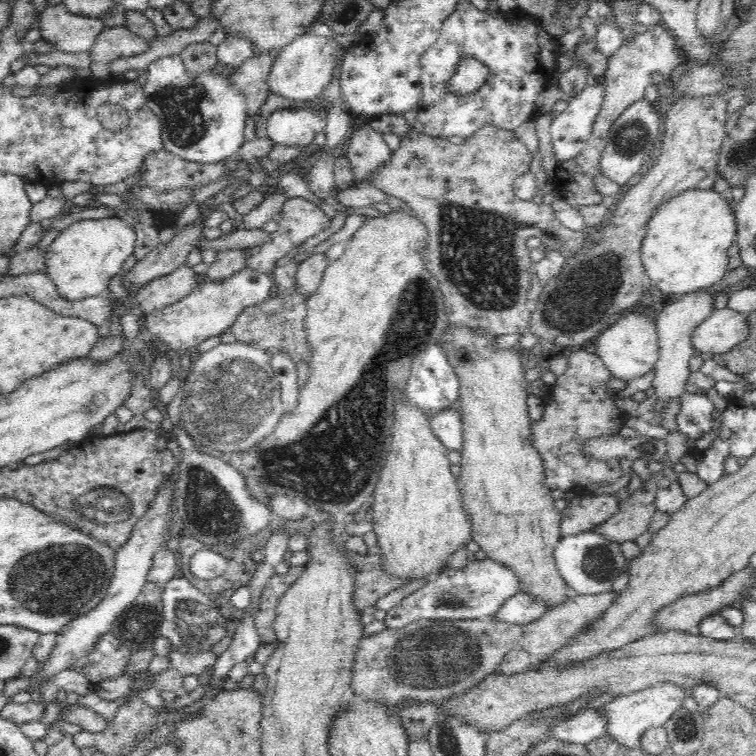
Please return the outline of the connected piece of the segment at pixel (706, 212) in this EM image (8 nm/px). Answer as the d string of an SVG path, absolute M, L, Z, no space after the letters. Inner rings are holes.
M714 189L686 190L662 204L648 221L644 229L646 236L639 248L647 282L670 297L720 283L728 270L728 248L737 238L737 220L735 211L730 206L723 195L716 193Z

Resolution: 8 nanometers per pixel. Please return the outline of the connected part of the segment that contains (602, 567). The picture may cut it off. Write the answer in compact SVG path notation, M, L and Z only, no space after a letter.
M582 532L562 537L555 548L555 561L567 586L577 595L592 595L609 592L612 582L627 571L629 561L621 551L621 544L608 541L598 533Z

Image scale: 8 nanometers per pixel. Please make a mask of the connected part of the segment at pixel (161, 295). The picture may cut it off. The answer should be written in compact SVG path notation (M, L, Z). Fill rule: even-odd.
M185 264L166 276L151 280L136 296L140 310L146 315L177 303L188 296L199 285L201 279L192 267Z

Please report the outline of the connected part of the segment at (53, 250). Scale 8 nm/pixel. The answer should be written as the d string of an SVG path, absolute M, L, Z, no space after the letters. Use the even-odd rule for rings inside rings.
M117 216L78 221L61 230L47 247L44 272L66 300L98 296L110 286L114 276L122 274L122 265L134 254L136 237L135 229Z

